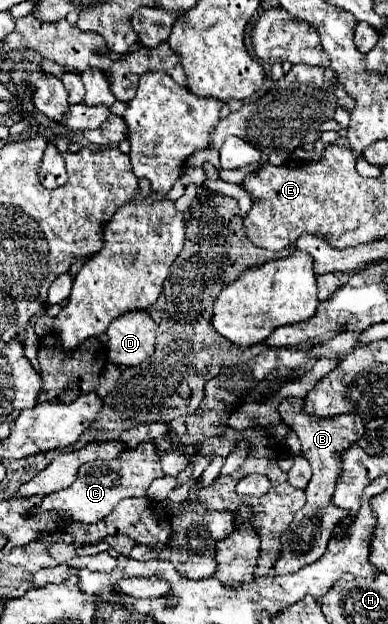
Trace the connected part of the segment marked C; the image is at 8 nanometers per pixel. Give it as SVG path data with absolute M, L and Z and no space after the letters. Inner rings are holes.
M152 440L142 442L138 448L124 450L114 460L94 460L94 462L88 462L86 466L82 466L76 482L60 492L46 496L42 500L42 504L38 506L38 512L48 512L48 510L66 512L78 522L96 524L102 518L106 518L122 498L146 496L146 490L150 488L152 480L162 478L162 476L164 476L164 470L160 466L156 444Z

